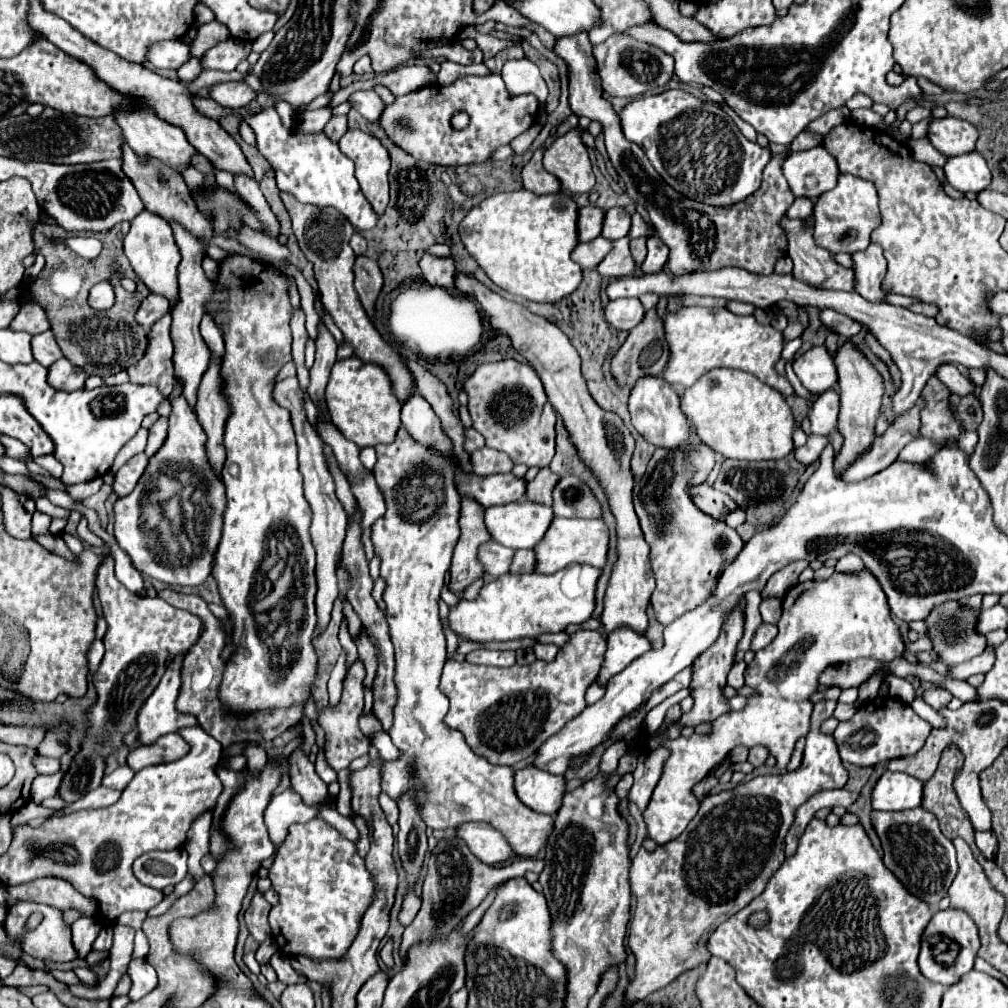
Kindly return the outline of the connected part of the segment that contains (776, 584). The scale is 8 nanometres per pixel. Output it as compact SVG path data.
M795 561L787 565L785 569L777 571L765 585L765 593L761 595L763 599L783 599L785 593L799 583L799 573L807 567L807 561Z

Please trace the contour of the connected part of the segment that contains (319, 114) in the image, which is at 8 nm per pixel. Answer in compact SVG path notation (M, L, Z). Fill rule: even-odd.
M321 107L313 111L305 111L299 117L299 129L301 131L319 131L325 127L325 123L331 119L331 107Z

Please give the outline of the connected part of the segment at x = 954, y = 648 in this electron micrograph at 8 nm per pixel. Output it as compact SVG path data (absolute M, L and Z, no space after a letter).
M943 603L931 611L931 615L925 619L929 629L927 635L933 639L933 651L941 657L943 663L955 665L955 663L965 663L977 655L981 655L987 647L985 637L975 631L979 611L965 609L961 603Z

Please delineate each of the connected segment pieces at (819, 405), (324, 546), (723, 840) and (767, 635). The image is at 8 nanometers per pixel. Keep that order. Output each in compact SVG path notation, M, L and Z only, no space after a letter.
M835 389L825 391L817 397L813 403L813 409L809 413L811 421L811 433L813 435L831 435L837 427L837 415L839 415L839 395Z
M297 377L279 381L275 385L273 397L281 407L289 409L289 413L291 413L291 423L293 423L293 429L297 435L297 445L299 445L299 471L305 481L305 497L313 509L311 537L313 537L313 545L317 549L317 593L315 597L317 625L313 631L313 639L315 639L327 629L333 601L337 599L337 563L341 557L341 545L343 545L345 531L347 531L347 513L335 495L335 481L327 469L327 461L323 455L323 441L317 435L317 431L313 429L313 425L307 421L305 407L303 407L303 389L299 387Z
M817 733L807 735L801 767L793 773L763 775L749 783L741 783L731 791L707 795L701 801L701 809L675 841L659 845L653 853L643 847L631 863L631 891L637 897L637 909L629 921L629 949L637 957L635 977L627 987L627 1001L645 999L657 989L669 985L683 971L693 969L711 959L707 941L711 933L735 915L739 909L749 905L757 895L763 893L767 881L785 861L785 835L793 825L795 811L815 793L825 789L841 789L847 783L847 771L841 765L837 745L831 735Z
M763 623L763 625L757 629L757 635L755 635L753 643L751 643L751 649L753 649L753 651L759 651L759 649L767 647L767 645L775 639L775 635L777 635L777 625L767 625L767 623Z

